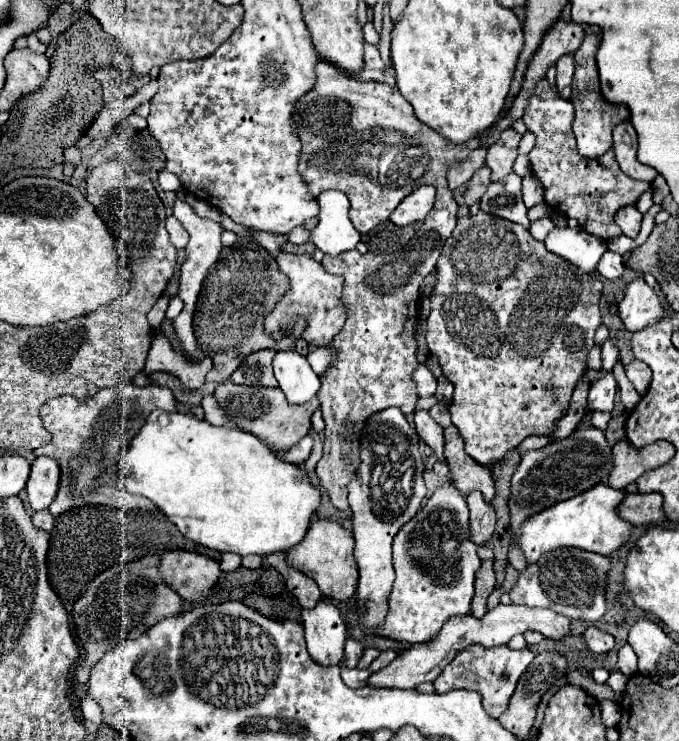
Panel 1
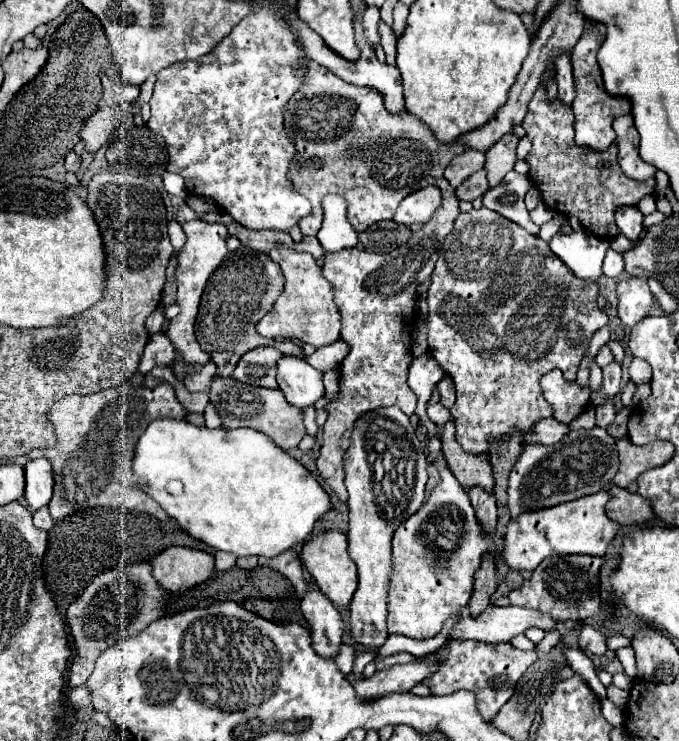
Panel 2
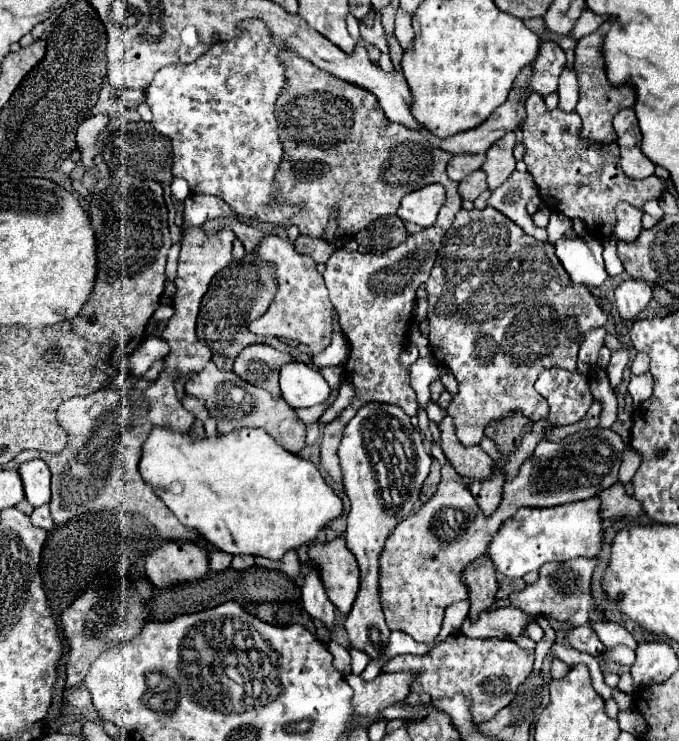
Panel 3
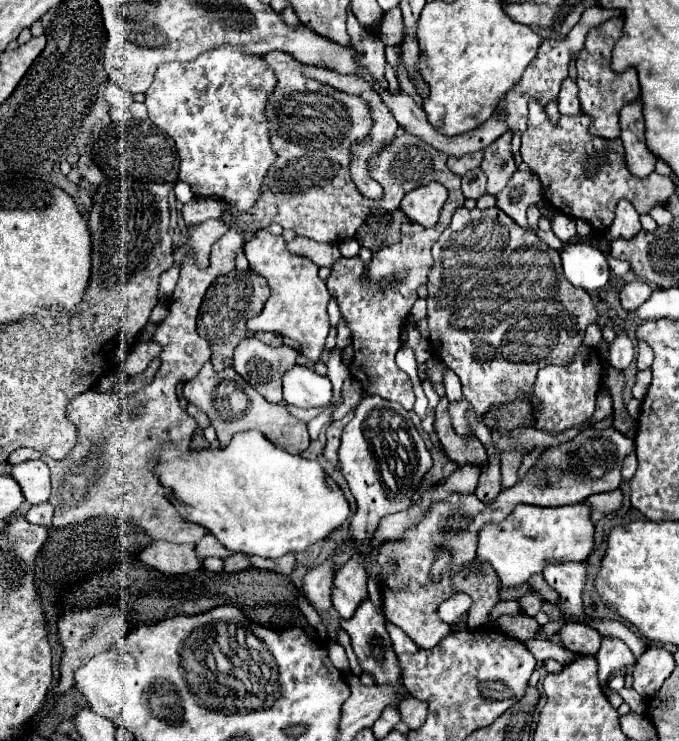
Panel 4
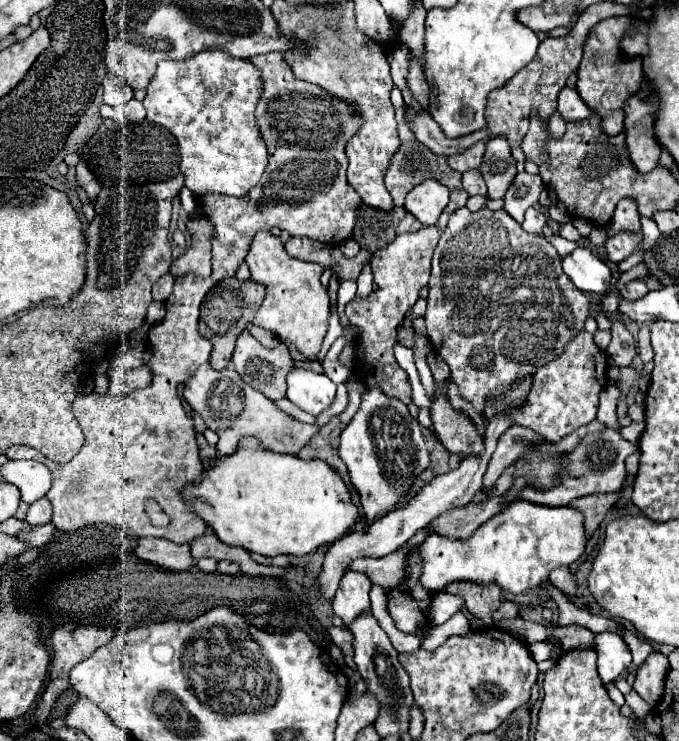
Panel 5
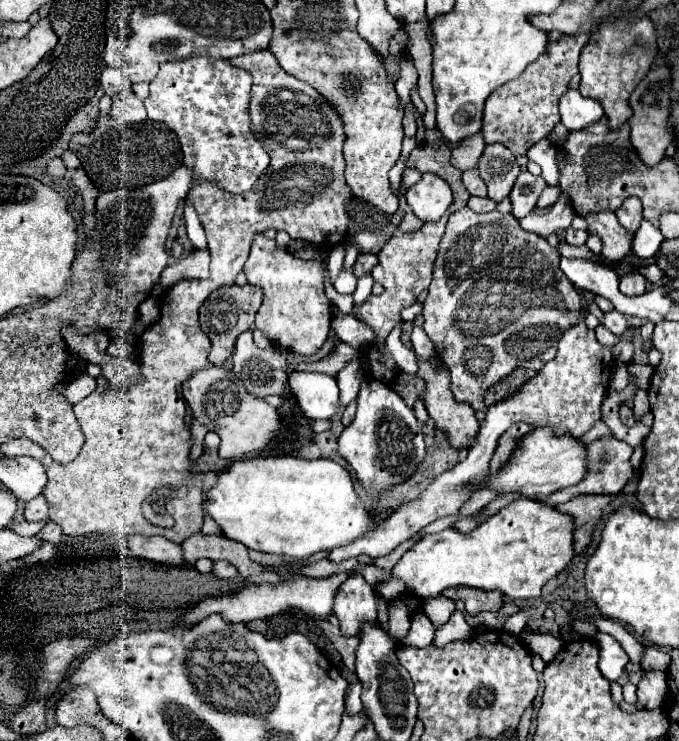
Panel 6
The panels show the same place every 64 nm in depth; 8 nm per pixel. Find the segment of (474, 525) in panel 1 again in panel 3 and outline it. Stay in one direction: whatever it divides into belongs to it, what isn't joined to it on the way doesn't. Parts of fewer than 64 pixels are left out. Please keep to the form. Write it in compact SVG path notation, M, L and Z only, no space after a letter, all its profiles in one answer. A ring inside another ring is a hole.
M494 472L490 480L486 482L472 482L468 484L468 490L472 492L476 504L480 506L480 510L484 512L484 516L492 516L502 500L502 486L504 486L504 478L500 476L500 472Z

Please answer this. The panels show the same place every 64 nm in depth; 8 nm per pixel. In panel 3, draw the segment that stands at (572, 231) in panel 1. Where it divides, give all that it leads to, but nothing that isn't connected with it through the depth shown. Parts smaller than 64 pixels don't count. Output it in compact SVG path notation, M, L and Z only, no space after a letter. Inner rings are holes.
M590 234L560 238L554 248L562 266L576 284L594 288L602 285L607 279L603 260L604 246L600 238L594 238Z

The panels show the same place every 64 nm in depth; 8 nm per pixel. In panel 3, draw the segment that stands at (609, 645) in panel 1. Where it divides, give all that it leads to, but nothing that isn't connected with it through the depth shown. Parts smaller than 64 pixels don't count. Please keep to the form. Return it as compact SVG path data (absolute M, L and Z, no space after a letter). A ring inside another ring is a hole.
M576 626L568 632L568 640L570 645L587 654L597 656L605 649L604 644L600 642L598 634L590 628L590 626Z

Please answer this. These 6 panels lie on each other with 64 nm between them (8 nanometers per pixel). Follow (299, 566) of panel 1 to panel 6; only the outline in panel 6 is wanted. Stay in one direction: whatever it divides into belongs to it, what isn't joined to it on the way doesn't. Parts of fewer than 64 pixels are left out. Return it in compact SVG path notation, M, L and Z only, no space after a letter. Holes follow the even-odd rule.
M358 574L348 576L334 596L334 614L344 634L358 636L362 622L376 624L374 588Z

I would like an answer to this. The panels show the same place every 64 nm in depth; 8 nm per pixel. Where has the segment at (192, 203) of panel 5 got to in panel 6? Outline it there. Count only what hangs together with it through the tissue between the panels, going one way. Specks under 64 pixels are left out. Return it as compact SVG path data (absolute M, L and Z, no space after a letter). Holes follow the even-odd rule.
M184 200L184 218L186 218L186 228L188 228L188 238L192 242L194 248L206 248L206 236L204 236L204 228L196 216L196 210L188 204L188 200Z

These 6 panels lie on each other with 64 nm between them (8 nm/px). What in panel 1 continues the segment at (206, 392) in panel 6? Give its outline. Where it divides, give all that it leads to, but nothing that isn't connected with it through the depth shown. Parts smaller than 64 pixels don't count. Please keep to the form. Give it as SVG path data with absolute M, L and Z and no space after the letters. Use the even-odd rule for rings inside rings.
M158 332L154 342L152 342L152 348L148 352L144 374L168 372L168 374L176 376L188 388L200 388L204 384L204 378L206 378L210 368L212 368L210 357L191 360L181 352L172 350L168 338L162 332ZM224 382L218 386L218 400L228 410L228 414L234 418L236 426L242 430L248 430L250 434L262 438L264 442L288 450L296 442L300 442L308 430L310 430L310 416L312 412L320 408L318 398L292 406L288 404L284 392L280 388L266 388L266 386L236 386L234 382Z

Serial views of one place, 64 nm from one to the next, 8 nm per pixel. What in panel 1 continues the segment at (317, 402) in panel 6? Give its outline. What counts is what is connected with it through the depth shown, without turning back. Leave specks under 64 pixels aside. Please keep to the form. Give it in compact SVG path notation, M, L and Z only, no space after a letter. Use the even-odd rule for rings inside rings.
M294 348L278 350L272 364L278 386L290 404L304 404L318 394L318 374L310 368L306 356L298 354Z

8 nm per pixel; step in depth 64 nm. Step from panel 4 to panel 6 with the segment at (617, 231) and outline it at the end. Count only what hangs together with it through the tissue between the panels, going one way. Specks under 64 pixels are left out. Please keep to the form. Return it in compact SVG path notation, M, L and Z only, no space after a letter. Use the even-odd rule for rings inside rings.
M626 198L614 214L616 214L620 226L624 226L628 232L634 234L642 222L642 204L638 198Z

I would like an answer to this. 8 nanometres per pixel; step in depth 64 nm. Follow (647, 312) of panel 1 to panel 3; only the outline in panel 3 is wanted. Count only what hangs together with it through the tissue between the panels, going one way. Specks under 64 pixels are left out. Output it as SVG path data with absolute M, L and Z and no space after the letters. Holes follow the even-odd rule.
M624 280L616 286L616 306L624 320L634 322L652 300L652 286L644 280Z

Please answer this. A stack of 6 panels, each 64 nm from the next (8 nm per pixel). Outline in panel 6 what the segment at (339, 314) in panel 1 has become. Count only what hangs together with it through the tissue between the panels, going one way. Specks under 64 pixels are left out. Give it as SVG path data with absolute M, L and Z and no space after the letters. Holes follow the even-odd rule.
M256 234L244 272L250 284L264 290L264 302L254 322L256 328L260 328L280 348L304 356L316 354L330 332L330 302L324 294L320 264L316 260L300 260L286 248L280 248L276 240Z

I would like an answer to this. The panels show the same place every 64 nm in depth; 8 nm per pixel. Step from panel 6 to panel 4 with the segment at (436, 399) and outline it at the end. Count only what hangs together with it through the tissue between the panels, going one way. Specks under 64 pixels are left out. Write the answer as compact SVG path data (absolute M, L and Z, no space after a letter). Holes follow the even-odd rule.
M441 397L438 408L436 408L436 424L434 424L444 454L452 462L456 462L458 468L462 468L466 464L484 468L488 464L488 454L486 454L484 446L480 444L480 440L476 436L468 436L468 440L464 440L464 436L458 436L454 432L450 416L448 416L448 406L447 397Z

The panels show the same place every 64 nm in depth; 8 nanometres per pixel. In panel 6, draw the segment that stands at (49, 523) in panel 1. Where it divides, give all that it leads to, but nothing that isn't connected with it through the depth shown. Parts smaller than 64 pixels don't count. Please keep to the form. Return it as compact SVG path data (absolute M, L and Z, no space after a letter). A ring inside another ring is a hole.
M36 496L34 500L26 502L26 512L24 512L28 522L40 522L40 520L50 520L48 518L48 502L44 496Z

